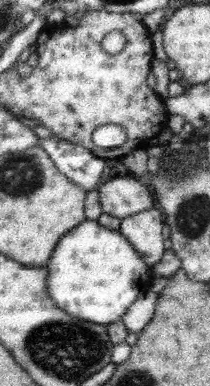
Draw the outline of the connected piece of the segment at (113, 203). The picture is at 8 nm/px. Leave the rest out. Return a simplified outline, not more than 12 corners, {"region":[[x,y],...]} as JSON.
{"region":[[134,175],[100,181],[102,211],[121,220],[154,205]]}

